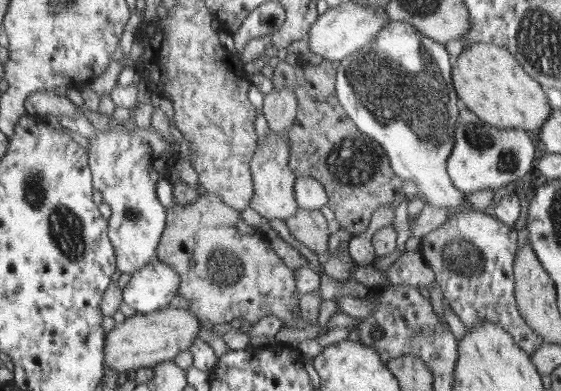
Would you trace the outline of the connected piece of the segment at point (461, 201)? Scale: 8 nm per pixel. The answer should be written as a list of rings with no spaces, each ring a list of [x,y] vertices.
[[[391,21],[373,42],[342,62],[337,73],[337,96],[359,129],[383,145],[395,173],[403,179],[412,180],[428,204],[451,210],[449,219],[440,228],[420,238],[419,247],[437,276],[436,281],[441,286],[445,302],[466,328],[476,328],[486,322],[502,326],[508,334],[512,334],[516,344],[532,356],[545,342],[522,318],[517,303],[515,258],[519,248],[519,231],[495,215],[467,207],[467,194],[455,185],[448,170],[448,159],[457,141],[456,129],[461,108],[453,82],[453,65],[454,59],[446,44],[432,40],[412,23]]]

